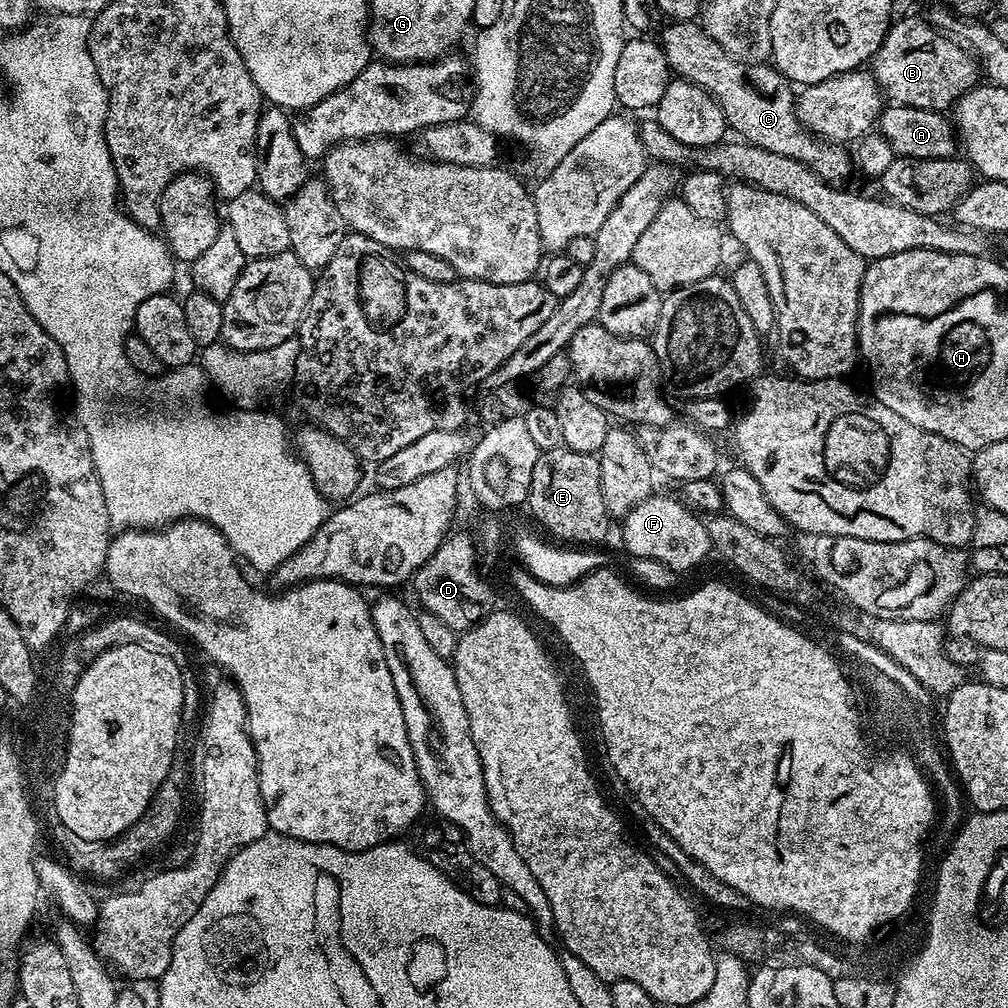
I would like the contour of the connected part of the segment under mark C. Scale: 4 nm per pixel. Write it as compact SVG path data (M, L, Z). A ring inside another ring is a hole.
M668 22L658 35L661 52L668 68L679 79L690 84L696 84L704 92L709 92L716 105L724 115L727 127L737 132L741 141L758 146L762 150L770 150L774 154L782 154L786 158L794 158L829 182L844 182L848 175L854 172L854 160L851 155L843 152L841 145L829 142L803 127L796 119L796 102L789 81L784 79L781 72L776 71L771 63L761 62L747 68L741 61L732 59L723 52L716 42L710 39L703 30L692 22Z

